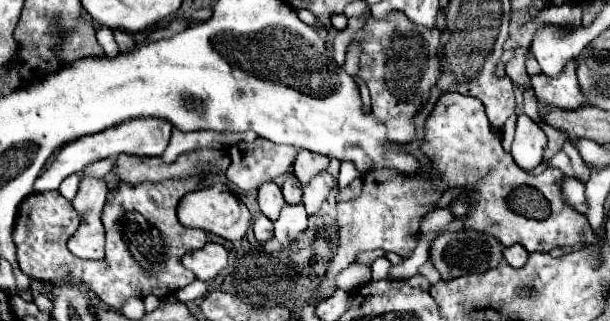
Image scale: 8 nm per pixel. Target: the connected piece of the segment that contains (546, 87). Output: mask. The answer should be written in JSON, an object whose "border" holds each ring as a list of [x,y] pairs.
{"border":[[[569,64],[565,72],[557,78],[549,78],[545,74],[531,78],[533,90],[539,100],[539,118],[545,122],[545,110],[547,108],[559,108],[559,110],[577,110],[587,106],[587,98],[583,96],[577,76],[575,76],[575,64]]]}

